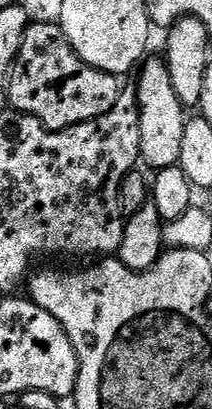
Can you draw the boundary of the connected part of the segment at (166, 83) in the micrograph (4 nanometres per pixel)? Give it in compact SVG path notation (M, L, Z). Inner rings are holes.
M145 58L142 63L144 76L135 84L140 116L142 117L142 145L140 157L145 168L153 167L153 172L166 170L179 164L182 157L182 133L186 122L186 108L174 91L174 81L170 79L170 69L163 58Z

